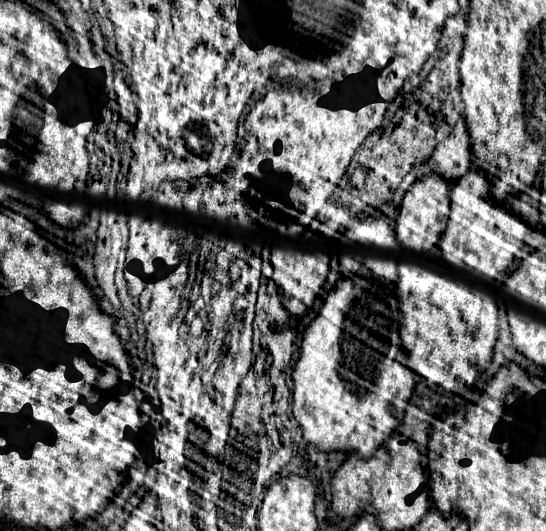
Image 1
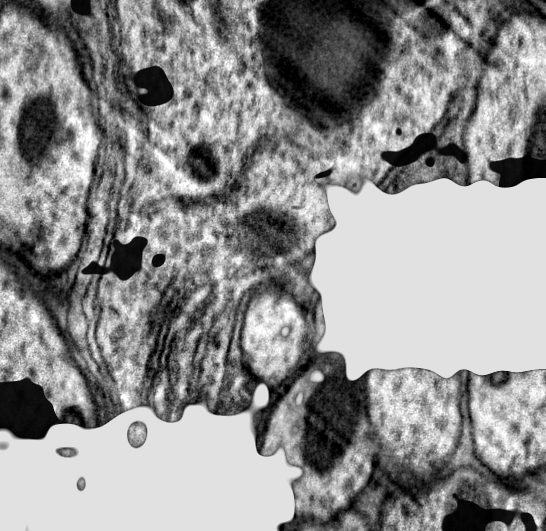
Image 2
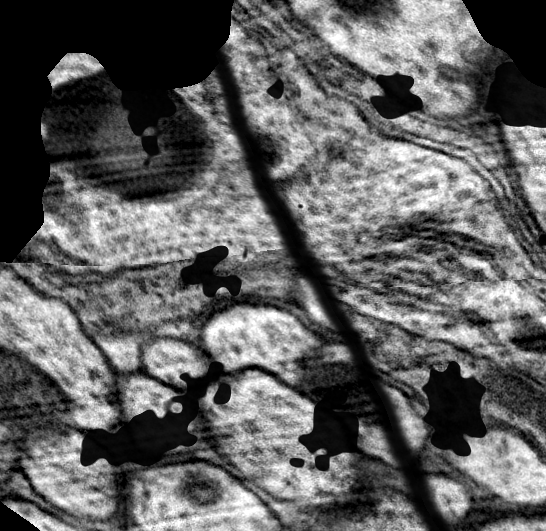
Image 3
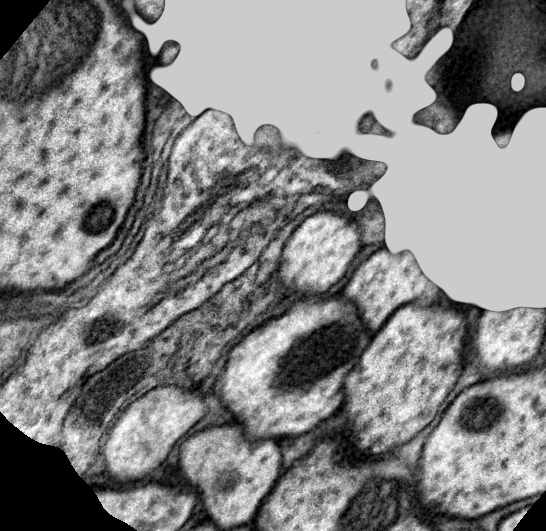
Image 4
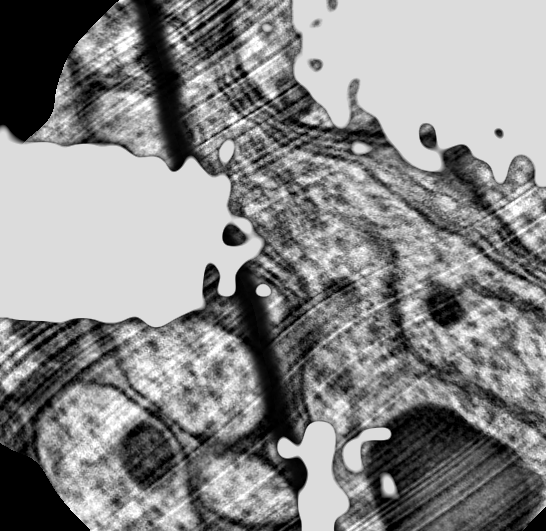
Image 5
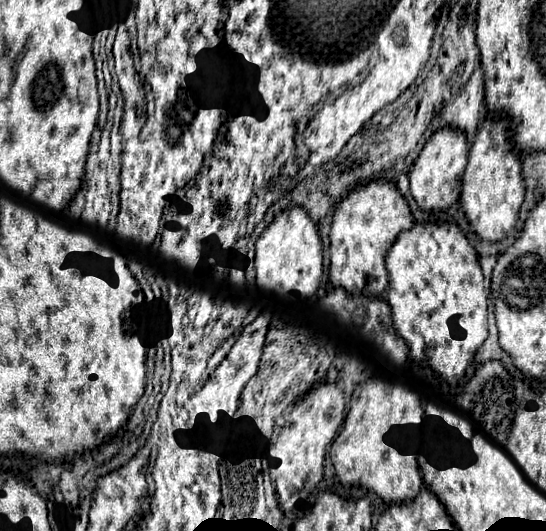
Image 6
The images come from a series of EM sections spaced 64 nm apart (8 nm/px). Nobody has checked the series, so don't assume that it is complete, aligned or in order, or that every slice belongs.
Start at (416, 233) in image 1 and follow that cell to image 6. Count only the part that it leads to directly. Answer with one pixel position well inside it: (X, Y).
(436, 179)

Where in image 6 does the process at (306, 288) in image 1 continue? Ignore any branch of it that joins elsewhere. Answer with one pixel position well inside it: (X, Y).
(288, 253)

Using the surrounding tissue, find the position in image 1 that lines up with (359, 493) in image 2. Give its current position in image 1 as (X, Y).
(402, 411)

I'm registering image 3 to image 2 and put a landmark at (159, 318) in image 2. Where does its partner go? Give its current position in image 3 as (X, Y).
(418, 224)

